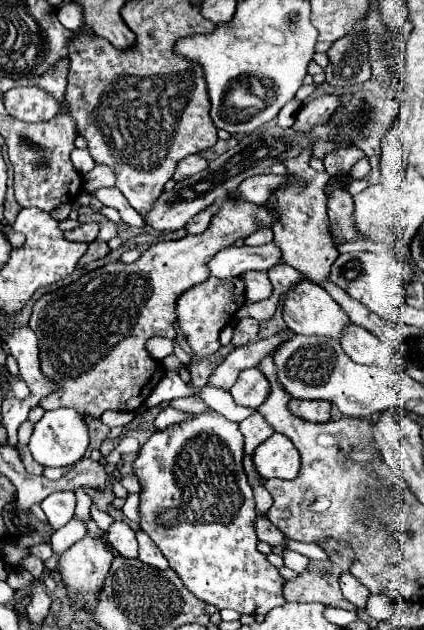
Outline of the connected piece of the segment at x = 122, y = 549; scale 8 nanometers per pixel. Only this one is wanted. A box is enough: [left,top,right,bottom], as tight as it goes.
[108,522,138,558]

